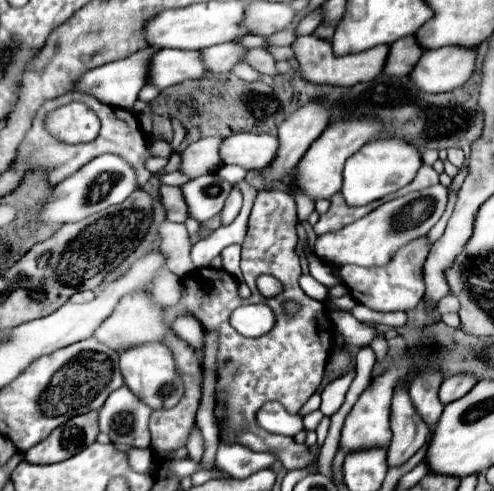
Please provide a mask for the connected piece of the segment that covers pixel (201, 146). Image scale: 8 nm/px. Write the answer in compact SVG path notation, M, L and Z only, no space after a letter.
M201 138L201 140L189 144L181 152L179 172L183 172L189 178L197 178L207 172L215 172L221 166L219 142L221 142L221 138Z

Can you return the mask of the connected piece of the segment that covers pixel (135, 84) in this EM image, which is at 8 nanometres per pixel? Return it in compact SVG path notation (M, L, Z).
M143 48L139 52L135 52L133 56L119 60L119 62L109 62L103 64L99 68L93 68L91 72L85 72L77 82L75 82L75 92L81 94L91 94L93 98L97 98L103 104L111 104L117 108L125 108L129 112L133 112L133 104L137 100L139 90L145 86L145 78L147 78L147 60L151 56L151 52L157 52L157 48Z

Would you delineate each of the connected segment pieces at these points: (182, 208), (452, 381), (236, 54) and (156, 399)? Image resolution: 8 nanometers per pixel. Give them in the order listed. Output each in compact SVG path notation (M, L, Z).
M161 186L159 188L159 196L161 196L161 204L165 208L167 220L171 220L171 222L185 222L187 206L185 206L181 188L177 188L177 186Z
M451 376L451 378L445 378L441 388L439 388L439 400L443 404L459 400L475 386L475 382L477 380L473 376Z
M229 42L229 44L215 44L203 48L199 50L199 54L201 54L201 62L209 72L229 72L231 66L241 60L243 50L245 50L243 46Z
M159 342L137 344L137 346L131 346L123 352L119 352L119 366L121 366L125 386L153 410L171 408L183 396L183 382L179 380L175 360L173 360L171 352Z

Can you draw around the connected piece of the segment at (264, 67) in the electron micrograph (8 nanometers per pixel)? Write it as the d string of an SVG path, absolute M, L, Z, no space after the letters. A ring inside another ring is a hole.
M247 48L245 54L243 54L243 60L253 66L257 72L261 74L267 74L267 76L275 76L277 70L275 70L275 60L269 52L265 52L263 48Z

